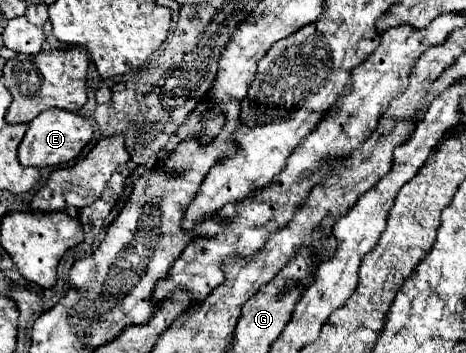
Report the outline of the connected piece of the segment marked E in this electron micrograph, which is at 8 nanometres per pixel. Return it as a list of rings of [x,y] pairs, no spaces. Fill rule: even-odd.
[[[53,108],[53,110],[45,110],[41,112],[33,122],[29,122],[29,128],[25,132],[25,138],[19,144],[19,162],[23,166],[59,166],[65,162],[71,162],[75,156],[79,156],[79,152],[85,148],[85,144],[91,140],[93,136],[93,128],[91,124],[81,118],[79,114],[61,110],[61,108]]]

